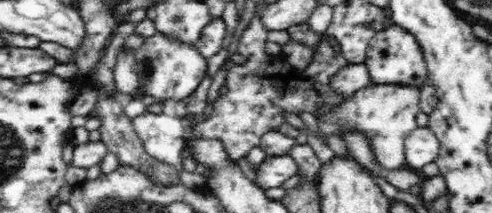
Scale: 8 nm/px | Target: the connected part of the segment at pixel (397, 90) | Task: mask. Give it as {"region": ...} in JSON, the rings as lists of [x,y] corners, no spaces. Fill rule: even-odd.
{"region":[[[375,83],[359,89],[351,96],[351,100],[345,100],[339,107],[333,108],[325,118],[317,120],[321,130],[319,137],[326,144],[324,136],[335,134],[342,138],[347,128],[363,132],[367,139],[371,140],[371,149],[375,152],[377,163],[387,169],[406,166],[404,140],[418,127],[415,116],[420,112],[419,92],[421,87],[401,83]]]}

